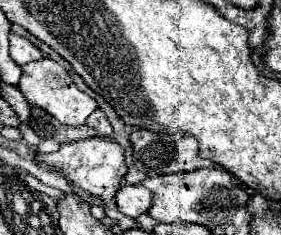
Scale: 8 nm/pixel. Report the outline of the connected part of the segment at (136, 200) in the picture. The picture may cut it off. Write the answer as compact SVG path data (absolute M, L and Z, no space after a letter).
M124 184L114 196L118 210L130 218L138 218L140 214L144 214L150 206L150 198L152 198L150 190L144 188L142 184L134 184L134 186Z

